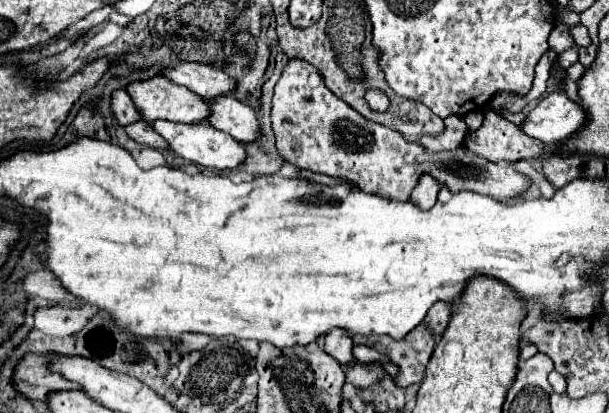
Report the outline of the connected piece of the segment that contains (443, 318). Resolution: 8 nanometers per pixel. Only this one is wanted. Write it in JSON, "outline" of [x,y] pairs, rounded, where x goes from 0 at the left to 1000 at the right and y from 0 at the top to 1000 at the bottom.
{"outline":[[[714,731],[704,746],[704,760],[698,770],[698,785],[711,799],[711,809],[721,818],[727,809],[727,799],[734,794],[737,780],[737,760],[741,760],[741,731]]]}

